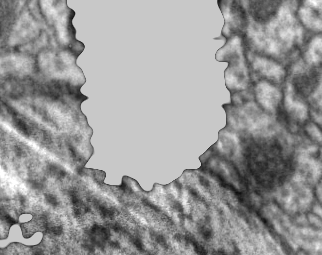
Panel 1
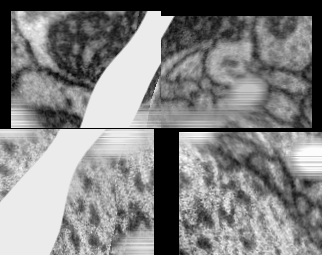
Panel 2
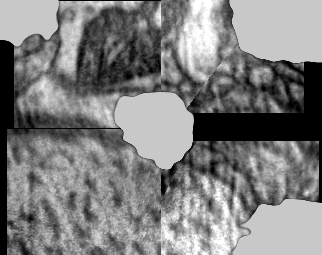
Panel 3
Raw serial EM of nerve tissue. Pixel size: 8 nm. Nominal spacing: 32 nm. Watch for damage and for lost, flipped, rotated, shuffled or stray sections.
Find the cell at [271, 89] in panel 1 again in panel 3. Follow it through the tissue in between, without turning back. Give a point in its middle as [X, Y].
[261, 77]

